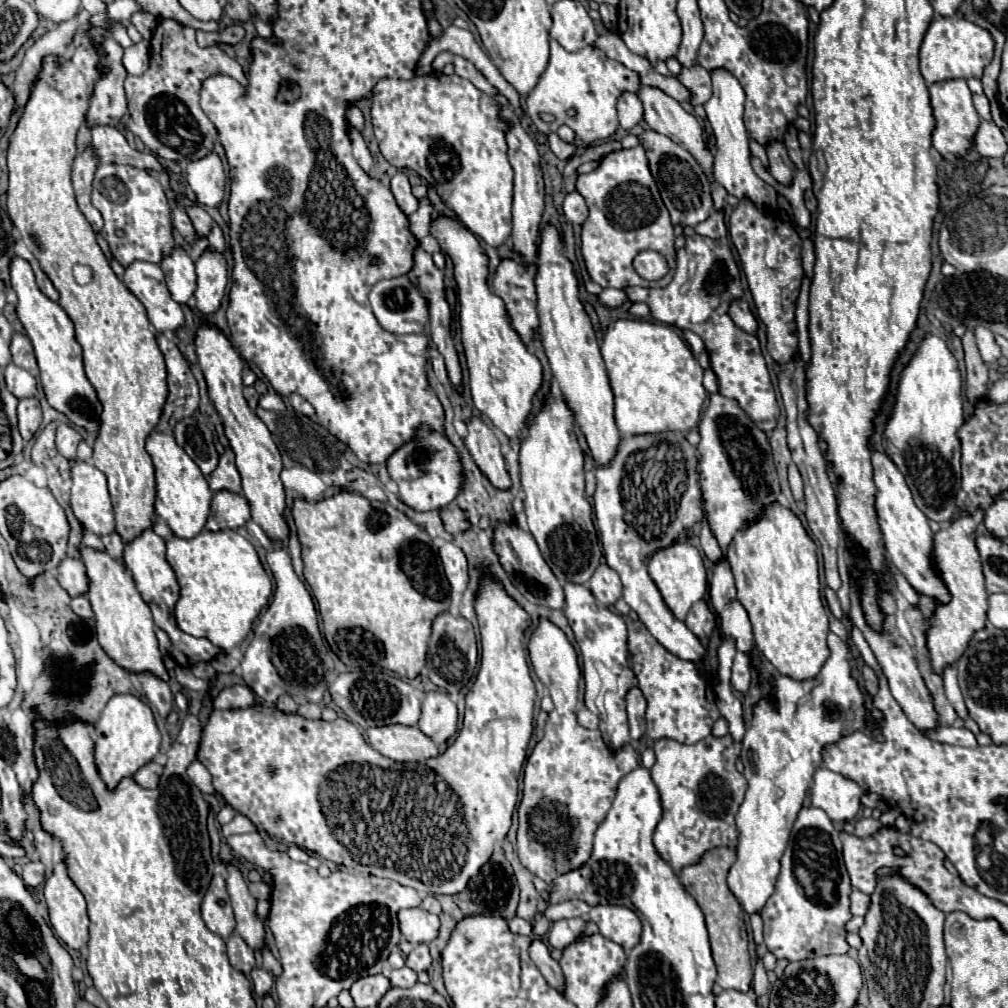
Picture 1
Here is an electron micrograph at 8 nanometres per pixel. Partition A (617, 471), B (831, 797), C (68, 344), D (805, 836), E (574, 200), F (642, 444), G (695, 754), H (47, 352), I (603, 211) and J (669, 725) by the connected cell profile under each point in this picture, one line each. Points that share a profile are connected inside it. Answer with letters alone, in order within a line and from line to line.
A F
B
C H
D
E
G
I
J

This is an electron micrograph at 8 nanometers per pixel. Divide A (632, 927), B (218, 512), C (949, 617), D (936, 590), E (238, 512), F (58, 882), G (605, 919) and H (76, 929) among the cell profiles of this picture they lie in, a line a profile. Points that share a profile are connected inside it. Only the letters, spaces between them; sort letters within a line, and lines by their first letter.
A G
B E
C
D
F H

